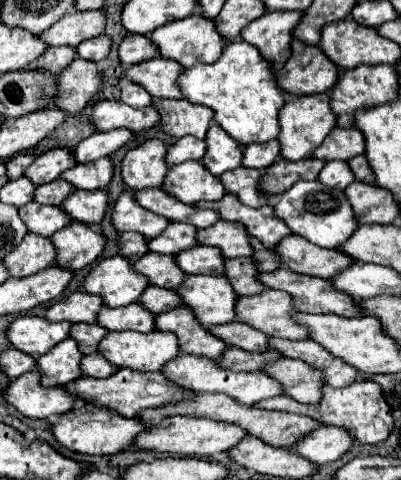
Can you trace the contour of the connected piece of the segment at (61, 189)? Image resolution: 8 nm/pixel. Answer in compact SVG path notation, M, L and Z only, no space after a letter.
M54 180L50 184L44 184L44 186L38 186L36 192L34 192L34 202L38 204L50 204L50 206L60 206L60 202L72 194L74 190L68 186L68 182L64 180Z

